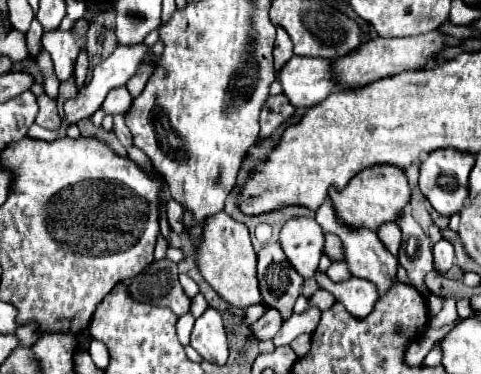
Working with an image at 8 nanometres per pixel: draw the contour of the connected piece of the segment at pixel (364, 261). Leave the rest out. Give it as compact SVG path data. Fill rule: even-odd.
M329 196L325 198L325 202L315 212L315 220L319 222L319 226L325 232L337 234L341 238L343 250L345 250L345 258L347 258L347 264L349 264L351 274L357 276L357 278L367 278L367 280L375 282L377 288L379 288L379 296L381 294L387 294L387 290L397 280L397 258L387 252L387 248L377 238L377 234L373 230L367 230L367 228L351 228L351 226L345 226L343 222L339 222L339 218L335 214L335 206L333 206L333 202L331 202Z

